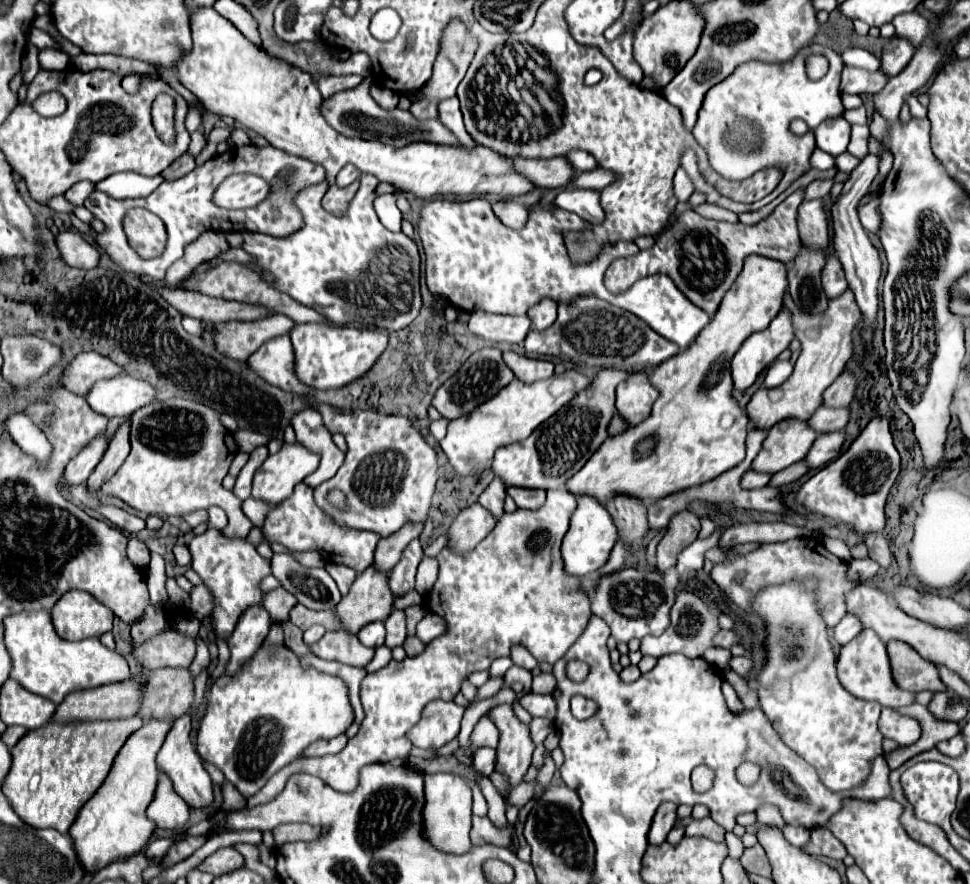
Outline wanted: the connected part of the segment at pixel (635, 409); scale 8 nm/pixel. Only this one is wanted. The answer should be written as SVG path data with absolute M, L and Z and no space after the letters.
M633 372L617 386L617 412L623 412L623 416L631 420L631 426L643 422L659 398L659 390L647 380L645 372Z

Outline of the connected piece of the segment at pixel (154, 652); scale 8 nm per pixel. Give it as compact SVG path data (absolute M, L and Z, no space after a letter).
M173 628L151 638L143 646L133 646L133 652L141 666L147 670L163 666L187 668L195 658L195 640L177 634Z

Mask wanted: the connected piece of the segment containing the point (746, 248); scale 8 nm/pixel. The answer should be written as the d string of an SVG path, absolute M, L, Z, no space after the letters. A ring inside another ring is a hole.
M803 188L795 190L773 210L771 216L767 216L755 226L747 226L741 222L737 224L717 222L699 216L695 210L687 210L677 218L677 222L669 228L669 232L665 230L663 234L657 236L655 246L641 250L635 256L615 260L605 272L605 288L613 294L619 294L649 274L667 274L695 306L713 316L725 292L739 276L743 260L749 254L777 258L785 264L789 264L797 256L801 248L801 238L797 230L797 208L803 202L803 198L805 190Z

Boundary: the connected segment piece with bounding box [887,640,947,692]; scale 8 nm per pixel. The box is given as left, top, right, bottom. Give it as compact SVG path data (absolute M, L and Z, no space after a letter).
M901 640L887 642L887 652L891 660L891 672L895 682L901 688L921 692L921 690L935 690L945 692L945 684L939 680L937 666L925 658L921 658L909 644Z

